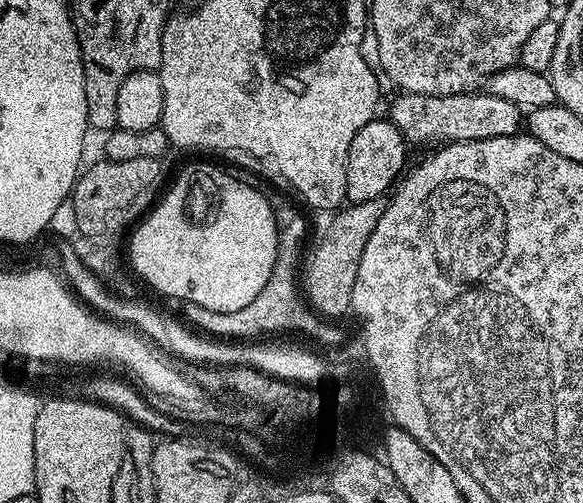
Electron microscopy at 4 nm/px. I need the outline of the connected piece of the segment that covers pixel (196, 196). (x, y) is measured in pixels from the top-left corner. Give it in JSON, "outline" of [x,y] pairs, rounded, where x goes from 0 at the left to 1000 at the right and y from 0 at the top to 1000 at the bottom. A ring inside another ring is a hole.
{"outline":[[[321,328],[300,352],[300,362],[264,402],[262,414],[230,449],[225,471],[225,527],[268,575],[286,590],[302,590],[307,602],[341,606],[358,618],[413,618],[413,610],[434,602],[448,581],[448,571],[461,563],[461,547],[468,539],[468,523],[475,515],[475,443],[468,427],[468,412],[461,412],[456,382],[448,374],[436,376],[424,360],[374,336],[369,328]]]}

